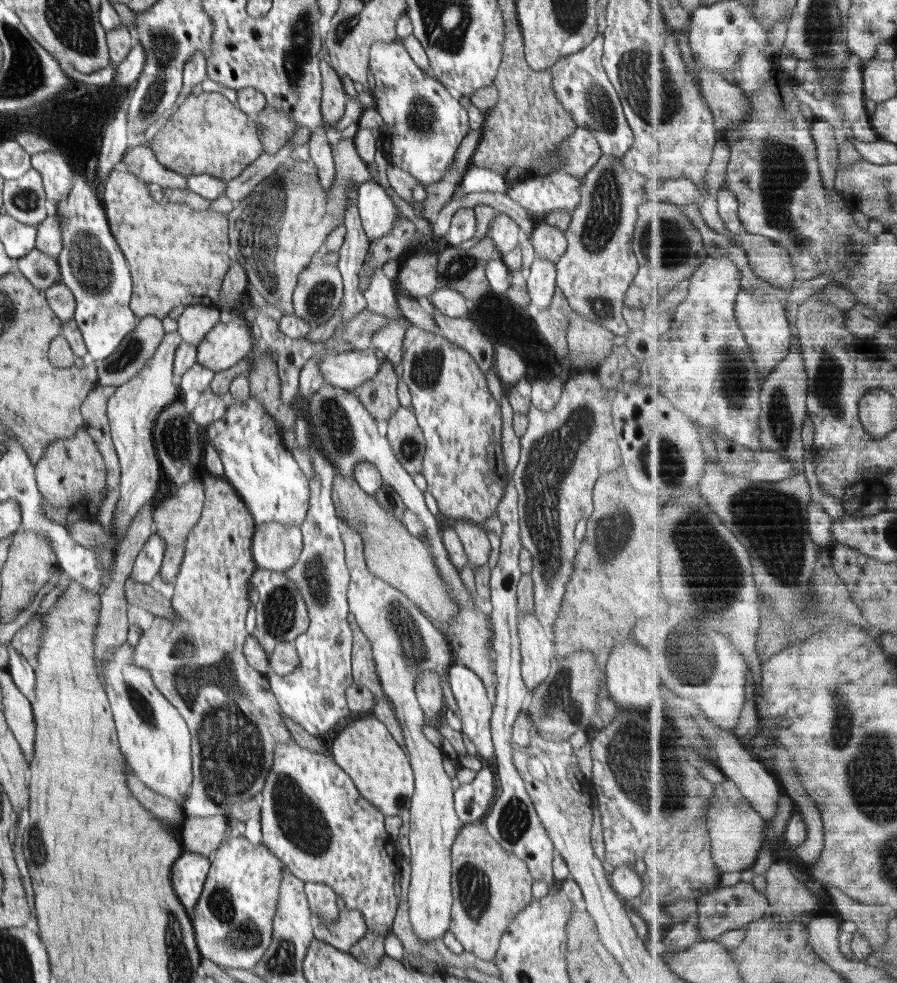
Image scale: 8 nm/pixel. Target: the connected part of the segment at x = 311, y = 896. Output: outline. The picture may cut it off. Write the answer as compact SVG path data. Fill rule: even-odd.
M305 882L304 891L308 897L310 911L321 916L321 920L328 926L339 919L336 895L327 884L323 882Z

